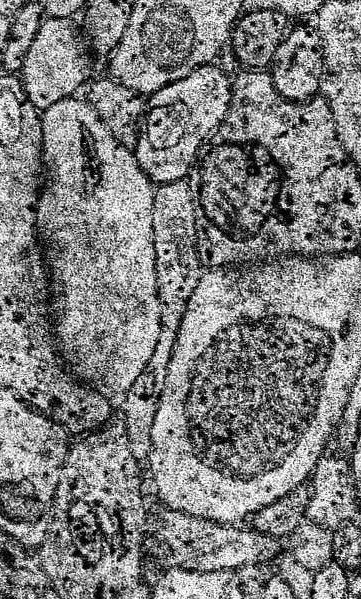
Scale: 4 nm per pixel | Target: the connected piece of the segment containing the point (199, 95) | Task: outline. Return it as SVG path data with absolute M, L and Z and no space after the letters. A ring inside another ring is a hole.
M211 66L196 70L188 78L184 78L180 82L172 82L172 86L164 86L164 90L155 92L153 96L149 97L150 113L147 116L145 113L136 145L136 159L143 174L155 185L186 180L189 172L195 171L194 163L197 162L202 147L205 144L207 147L208 141L222 127L226 115L230 113L233 93L231 77L229 75L226 77L218 66Z

